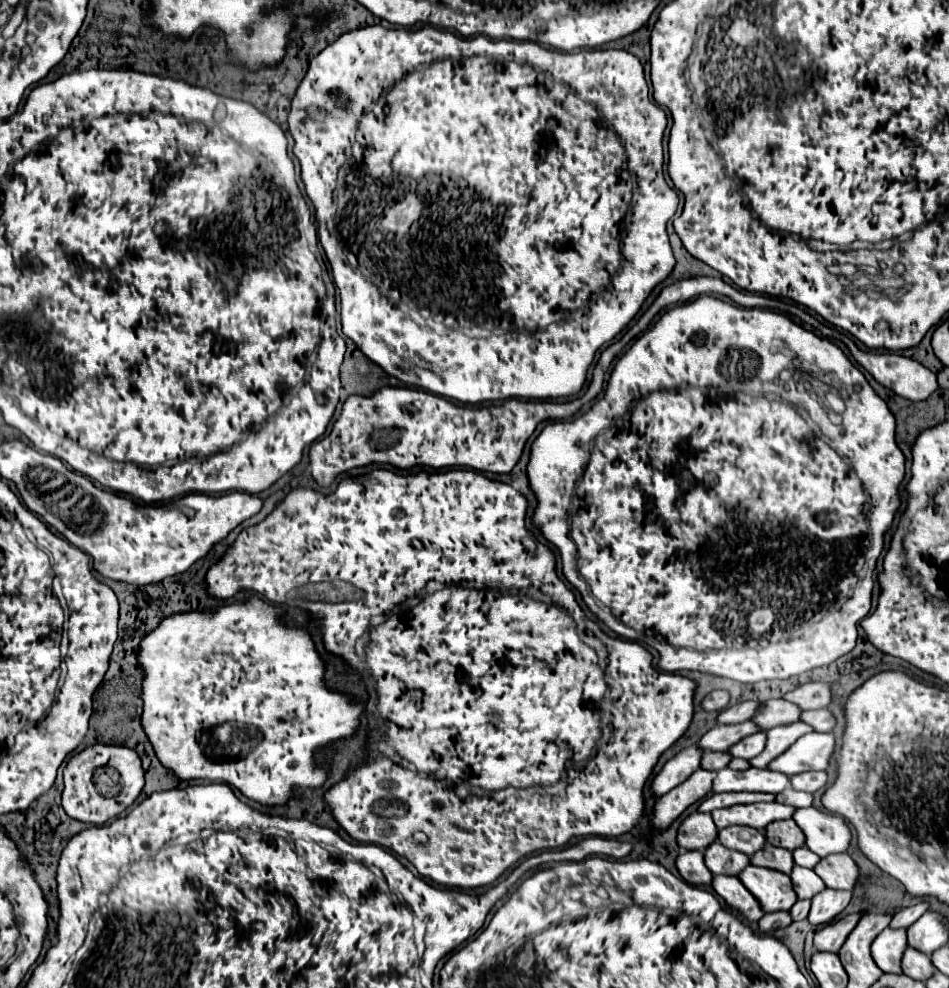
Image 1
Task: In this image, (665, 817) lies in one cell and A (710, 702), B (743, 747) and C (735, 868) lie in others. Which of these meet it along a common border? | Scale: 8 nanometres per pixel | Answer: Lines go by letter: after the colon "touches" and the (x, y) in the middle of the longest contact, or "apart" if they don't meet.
A: apart
B: apart
C: apart

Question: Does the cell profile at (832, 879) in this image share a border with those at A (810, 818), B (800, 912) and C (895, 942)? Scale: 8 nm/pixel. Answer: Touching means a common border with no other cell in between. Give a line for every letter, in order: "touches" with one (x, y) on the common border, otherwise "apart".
A: touches (833, 853)
B: apart
C: apart

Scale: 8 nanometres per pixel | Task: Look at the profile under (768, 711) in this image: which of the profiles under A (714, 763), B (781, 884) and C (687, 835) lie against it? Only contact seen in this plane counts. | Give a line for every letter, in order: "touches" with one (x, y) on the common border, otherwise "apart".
A: apart
B: apart
C: apart

